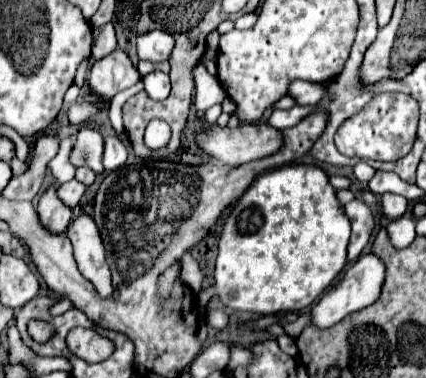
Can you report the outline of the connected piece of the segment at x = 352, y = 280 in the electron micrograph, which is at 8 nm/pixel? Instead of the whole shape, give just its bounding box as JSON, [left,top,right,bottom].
[311,253,385,327]

